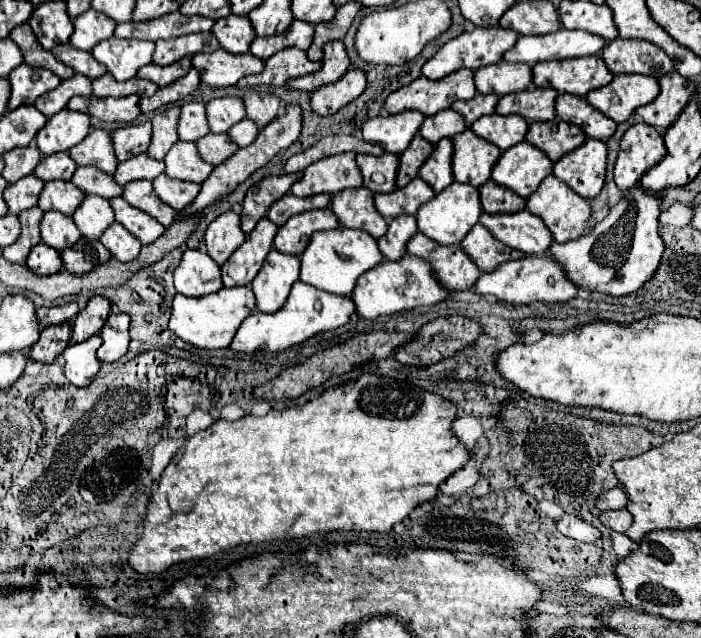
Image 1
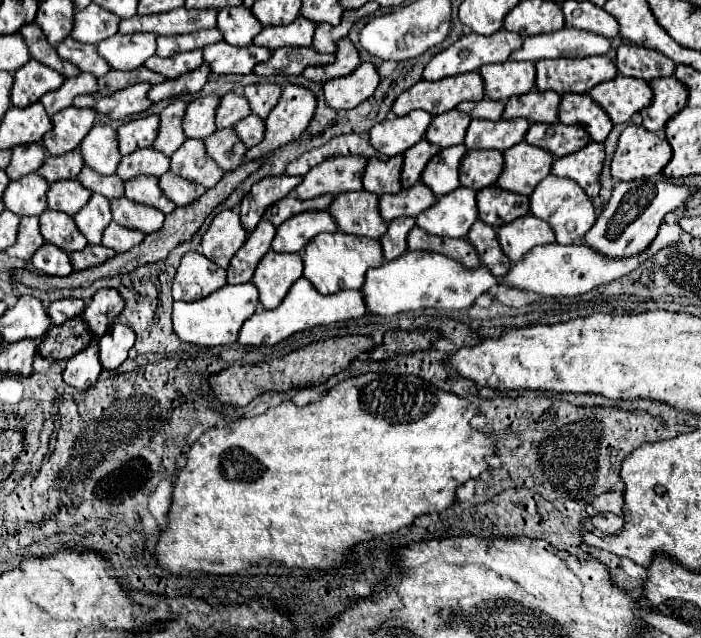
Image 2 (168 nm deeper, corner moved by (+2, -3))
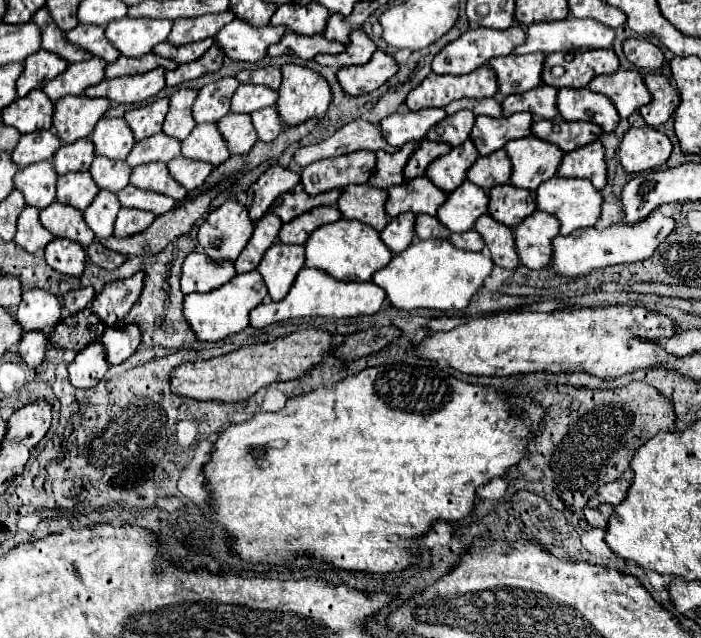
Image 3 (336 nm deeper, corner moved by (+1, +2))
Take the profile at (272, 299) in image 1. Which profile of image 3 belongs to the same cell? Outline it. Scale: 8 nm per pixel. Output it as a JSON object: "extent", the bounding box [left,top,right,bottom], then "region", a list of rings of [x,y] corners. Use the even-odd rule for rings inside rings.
{"extent":[256,242,304,300],"region":[[[274,242],[256,270],[262,274],[272,300],[282,300],[288,294],[302,266],[304,246],[284,246],[280,242]]]}

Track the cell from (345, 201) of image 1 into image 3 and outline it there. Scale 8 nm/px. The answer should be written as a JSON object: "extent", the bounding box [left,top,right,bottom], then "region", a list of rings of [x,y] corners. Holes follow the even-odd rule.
{"extent":[338,184,388,232],"region":[[[370,184],[348,186],[348,188],[344,188],[344,192],[338,200],[338,210],[342,212],[344,218],[358,220],[358,222],[368,224],[374,230],[382,232],[384,226],[388,224],[388,218],[384,212],[386,198],[388,198],[386,190],[374,188]]]}

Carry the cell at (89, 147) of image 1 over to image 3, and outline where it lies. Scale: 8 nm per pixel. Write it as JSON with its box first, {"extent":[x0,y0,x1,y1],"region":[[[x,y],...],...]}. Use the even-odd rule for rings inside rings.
{"extent":[90,118,134,160],"region":[[[102,118],[90,134],[96,154],[110,160],[124,160],[134,144],[134,136],[124,118]]]}

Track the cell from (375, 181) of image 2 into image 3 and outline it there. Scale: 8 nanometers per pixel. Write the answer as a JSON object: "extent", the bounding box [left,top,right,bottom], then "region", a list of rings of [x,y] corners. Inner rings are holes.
{"extent":[368,142,418,190],"region":[[[408,142],[396,154],[388,154],[384,150],[376,152],[376,170],[370,176],[368,184],[372,184],[374,188],[386,190],[390,186],[404,182],[402,170],[404,170],[408,158],[412,156],[412,152],[416,150],[416,146],[418,146],[418,142]]]}

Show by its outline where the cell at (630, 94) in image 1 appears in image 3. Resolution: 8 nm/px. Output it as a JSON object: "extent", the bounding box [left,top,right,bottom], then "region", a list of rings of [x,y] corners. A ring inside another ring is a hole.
{"extent":[588,70,650,118],"region":[[[616,70],[614,74],[598,76],[588,84],[588,88],[608,96],[620,118],[628,118],[634,110],[650,102],[650,92],[638,70]]]}

